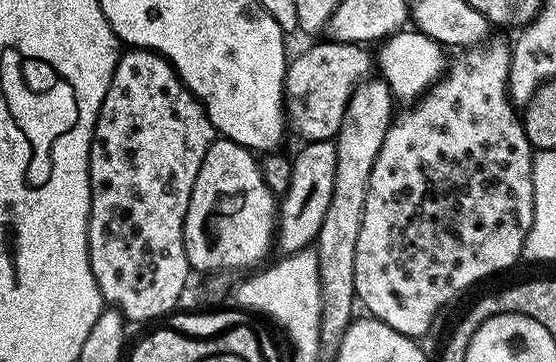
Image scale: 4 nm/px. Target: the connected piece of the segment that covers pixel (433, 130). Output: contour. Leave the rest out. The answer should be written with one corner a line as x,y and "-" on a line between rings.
496,35
490,36
484,44
477,43
472,47
466,48
457,58
448,62
447,68
442,72
441,76
425,90
424,94
412,102
408,106
406,113
398,112
394,116
393,124
390,125
387,131
387,139
383,139
383,147
379,151
379,155
375,159
375,167
371,171
371,179
369,180
369,190
367,191
367,203
365,204
365,214
363,215
363,227
359,227
359,243
355,243
355,283
354,291
356,293
356,300
362,305
365,304
364,312
370,317
375,317
387,327
391,327
395,331
399,331
405,337
414,339
421,339
421,336
428,331
433,325
433,320
437,317
437,312
448,303
452,297
460,295
464,289
472,287
476,281
481,281
484,277
489,277
492,273
501,273
504,269
512,267
516,261
522,260
522,253
524,251
524,241
527,239
528,232
531,231
533,225
533,193
532,193
532,159
534,150
529,146
529,140
525,134
525,126
522,118
519,116
518,110
515,108
513,100
509,98
509,68
511,67
511,45
507,40
504,41
501,37

